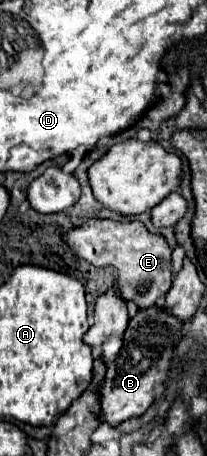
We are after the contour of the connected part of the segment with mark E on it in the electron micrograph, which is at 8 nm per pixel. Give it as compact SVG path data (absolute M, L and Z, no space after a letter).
M89 220L63 234L71 252L87 260L95 268L115 268L117 292L123 300L131 300L139 310L153 306L171 288L171 248L163 236L151 234L143 222L115 222L115 220Z

